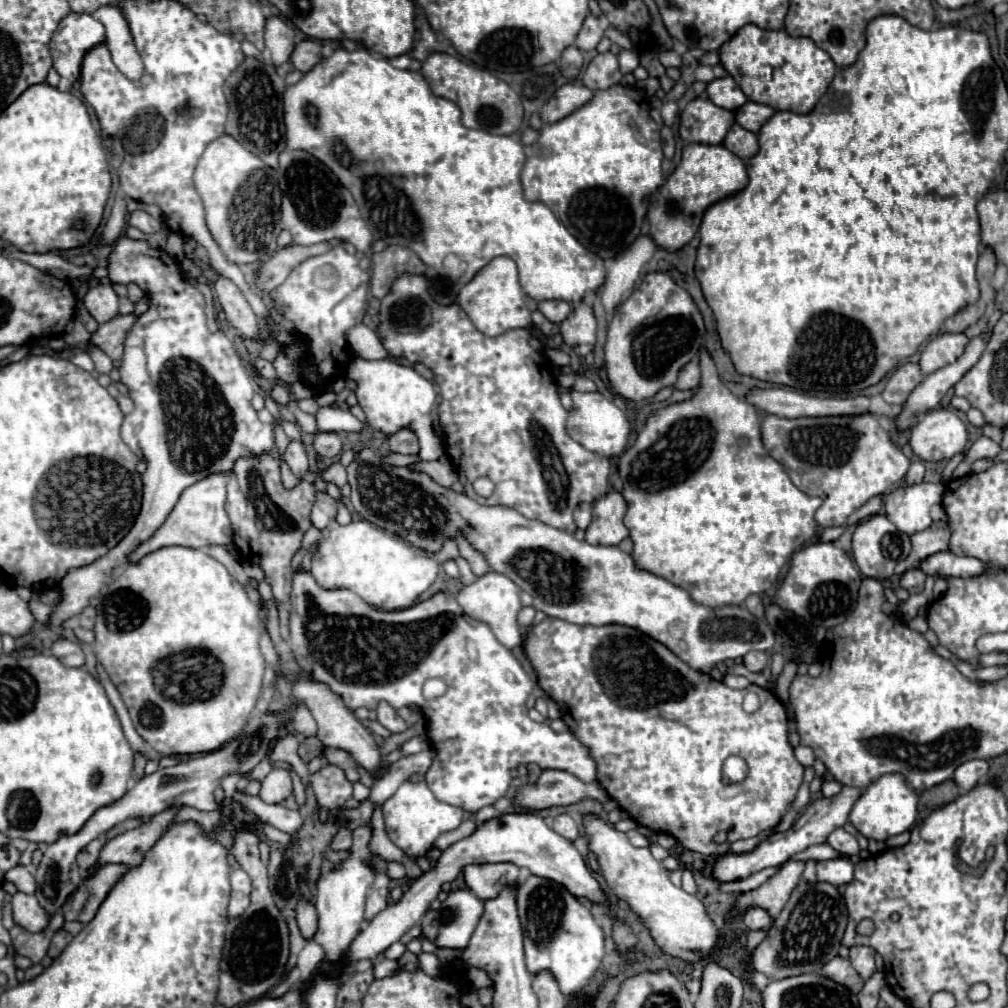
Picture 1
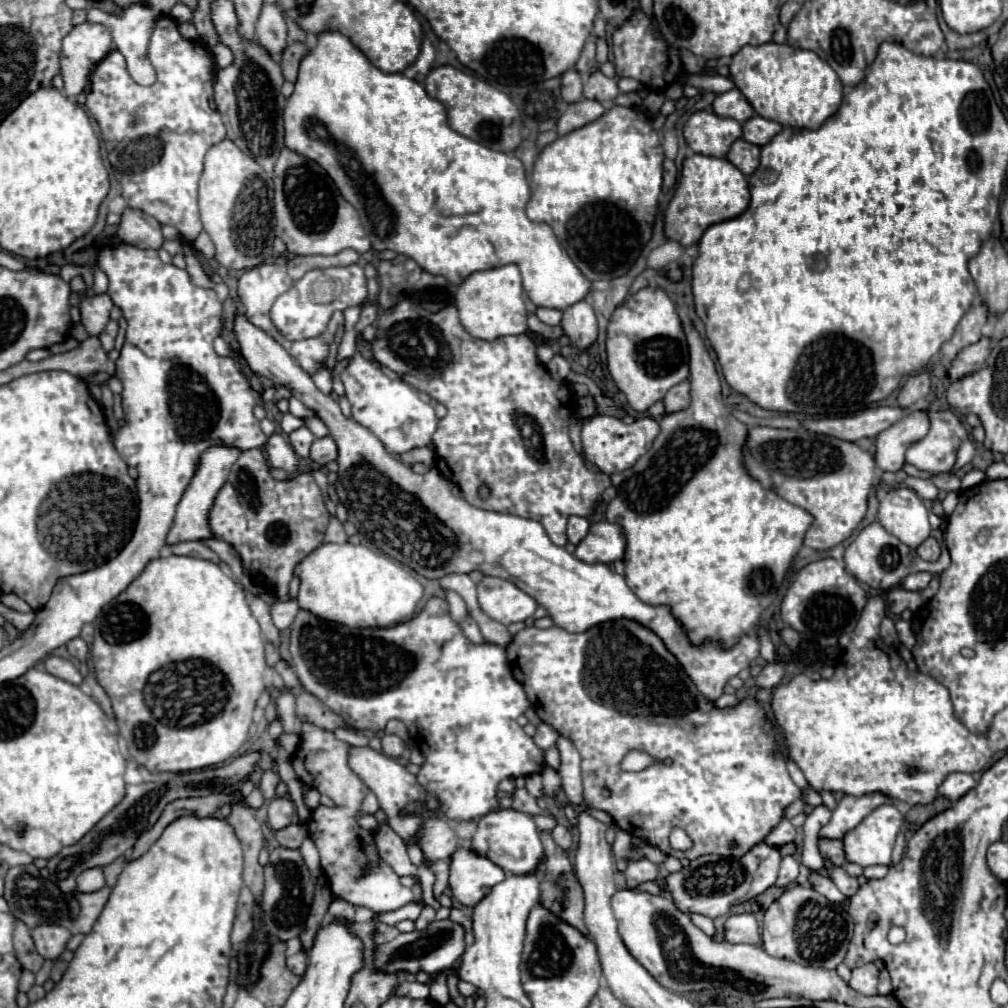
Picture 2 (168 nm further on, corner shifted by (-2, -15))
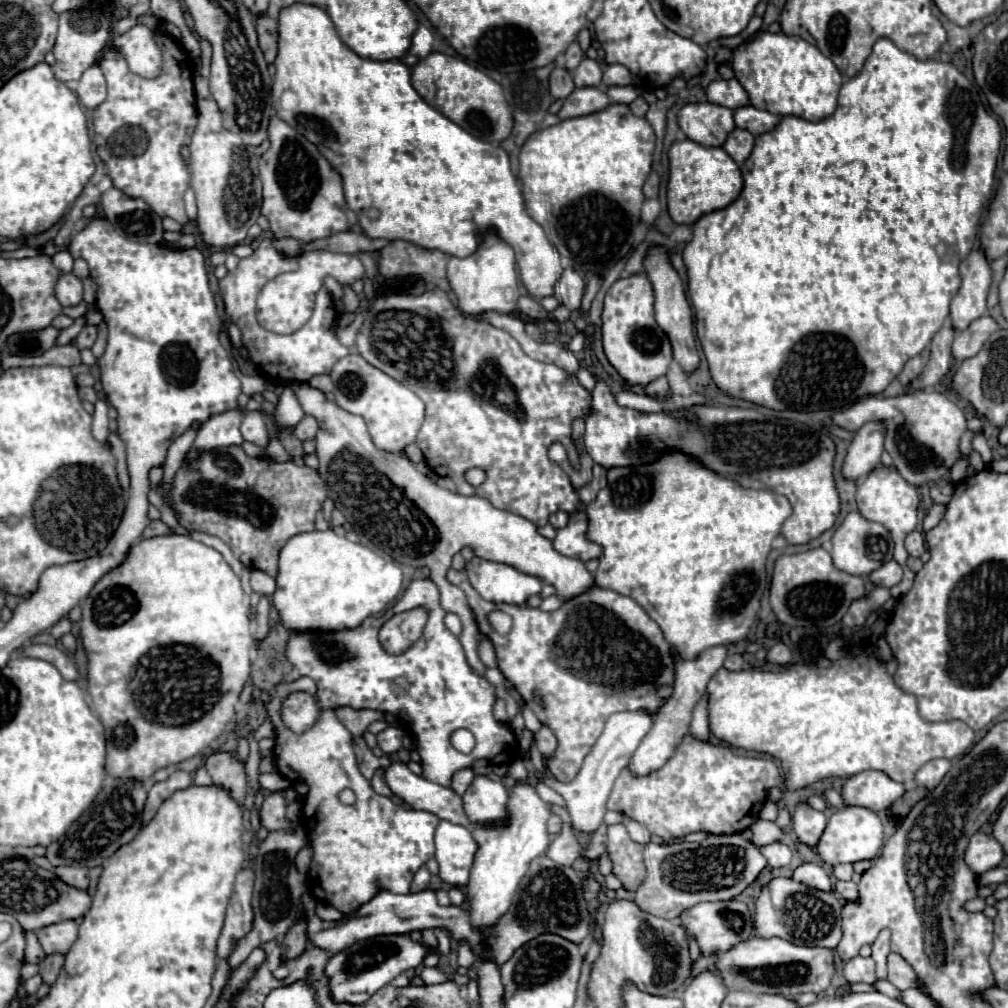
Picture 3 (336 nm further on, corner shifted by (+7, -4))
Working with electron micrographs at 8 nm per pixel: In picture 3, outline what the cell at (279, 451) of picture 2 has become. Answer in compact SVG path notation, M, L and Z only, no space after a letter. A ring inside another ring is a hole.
M246 412L240 432L242 432L244 440L248 440L248 442L254 442L262 448L268 446L268 426L264 422L262 412Z

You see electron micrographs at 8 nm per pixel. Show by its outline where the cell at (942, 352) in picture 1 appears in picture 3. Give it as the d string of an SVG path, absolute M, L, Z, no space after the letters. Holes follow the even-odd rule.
M982 316L974 320L964 332L958 332L952 342L952 356L956 360L966 360L972 358L980 352L984 342L998 330L998 322L992 316Z

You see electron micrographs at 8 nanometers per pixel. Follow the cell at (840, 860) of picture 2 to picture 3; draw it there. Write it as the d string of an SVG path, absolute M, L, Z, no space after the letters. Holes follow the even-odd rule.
M800 804L792 814L792 824L794 824L794 832L798 840L808 844L810 848L814 848L816 842L820 840L826 828L826 822L828 822L826 814L810 808L808 804Z

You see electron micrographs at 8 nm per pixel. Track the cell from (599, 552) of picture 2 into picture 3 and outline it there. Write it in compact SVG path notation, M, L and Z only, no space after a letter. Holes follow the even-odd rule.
M582 510L572 512L568 524L564 528L556 530L556 538L552 540L554 550L560 552L562 556L576 558L582 562L598 558L602 554L602 548L586 538L586 528L588 528L586 512L582 512Z

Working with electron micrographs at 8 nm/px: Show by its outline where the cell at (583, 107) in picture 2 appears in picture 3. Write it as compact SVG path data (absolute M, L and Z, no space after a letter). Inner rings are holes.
M576 88L558 112L560 118L576 118L592 112L600 112L610 106L610 98L602 88Z

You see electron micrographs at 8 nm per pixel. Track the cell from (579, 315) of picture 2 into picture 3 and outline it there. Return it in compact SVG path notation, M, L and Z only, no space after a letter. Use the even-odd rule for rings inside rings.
M566 268L562 272L562 278L556 284L556 296L560 298L560 304L564 304L570 310L578 310L584 294L584 280L574 268Z

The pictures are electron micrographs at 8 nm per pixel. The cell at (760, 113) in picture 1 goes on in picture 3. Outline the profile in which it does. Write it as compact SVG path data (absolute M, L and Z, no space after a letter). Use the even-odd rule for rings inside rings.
M744 106L744 108L734 110L734 120L738 128L744 128L752 132L754 136L758 136L758 134L770 132L780 122L780 116L766 110L758 110L754 106Z

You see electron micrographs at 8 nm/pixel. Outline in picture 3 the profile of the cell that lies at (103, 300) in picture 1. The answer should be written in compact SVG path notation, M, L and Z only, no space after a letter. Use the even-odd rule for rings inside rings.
M62 274L54 284L54 294L64 308L76 306L82 302L82 282L74 274Z

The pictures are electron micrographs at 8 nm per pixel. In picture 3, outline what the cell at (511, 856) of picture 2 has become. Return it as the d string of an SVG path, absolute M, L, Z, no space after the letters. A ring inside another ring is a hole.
M478 774L474 782L468 786L468 790L462 796L464 800L464 812L472 822L496 822L506 820L506 802L508 802L508 790L502 782L490 780L488 776Z

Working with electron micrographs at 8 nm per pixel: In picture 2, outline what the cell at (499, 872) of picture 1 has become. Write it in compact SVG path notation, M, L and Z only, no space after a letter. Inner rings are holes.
M457 849L451 857L449 887L453 897L465 907L475 907L505 877L501 867L469 849Z

